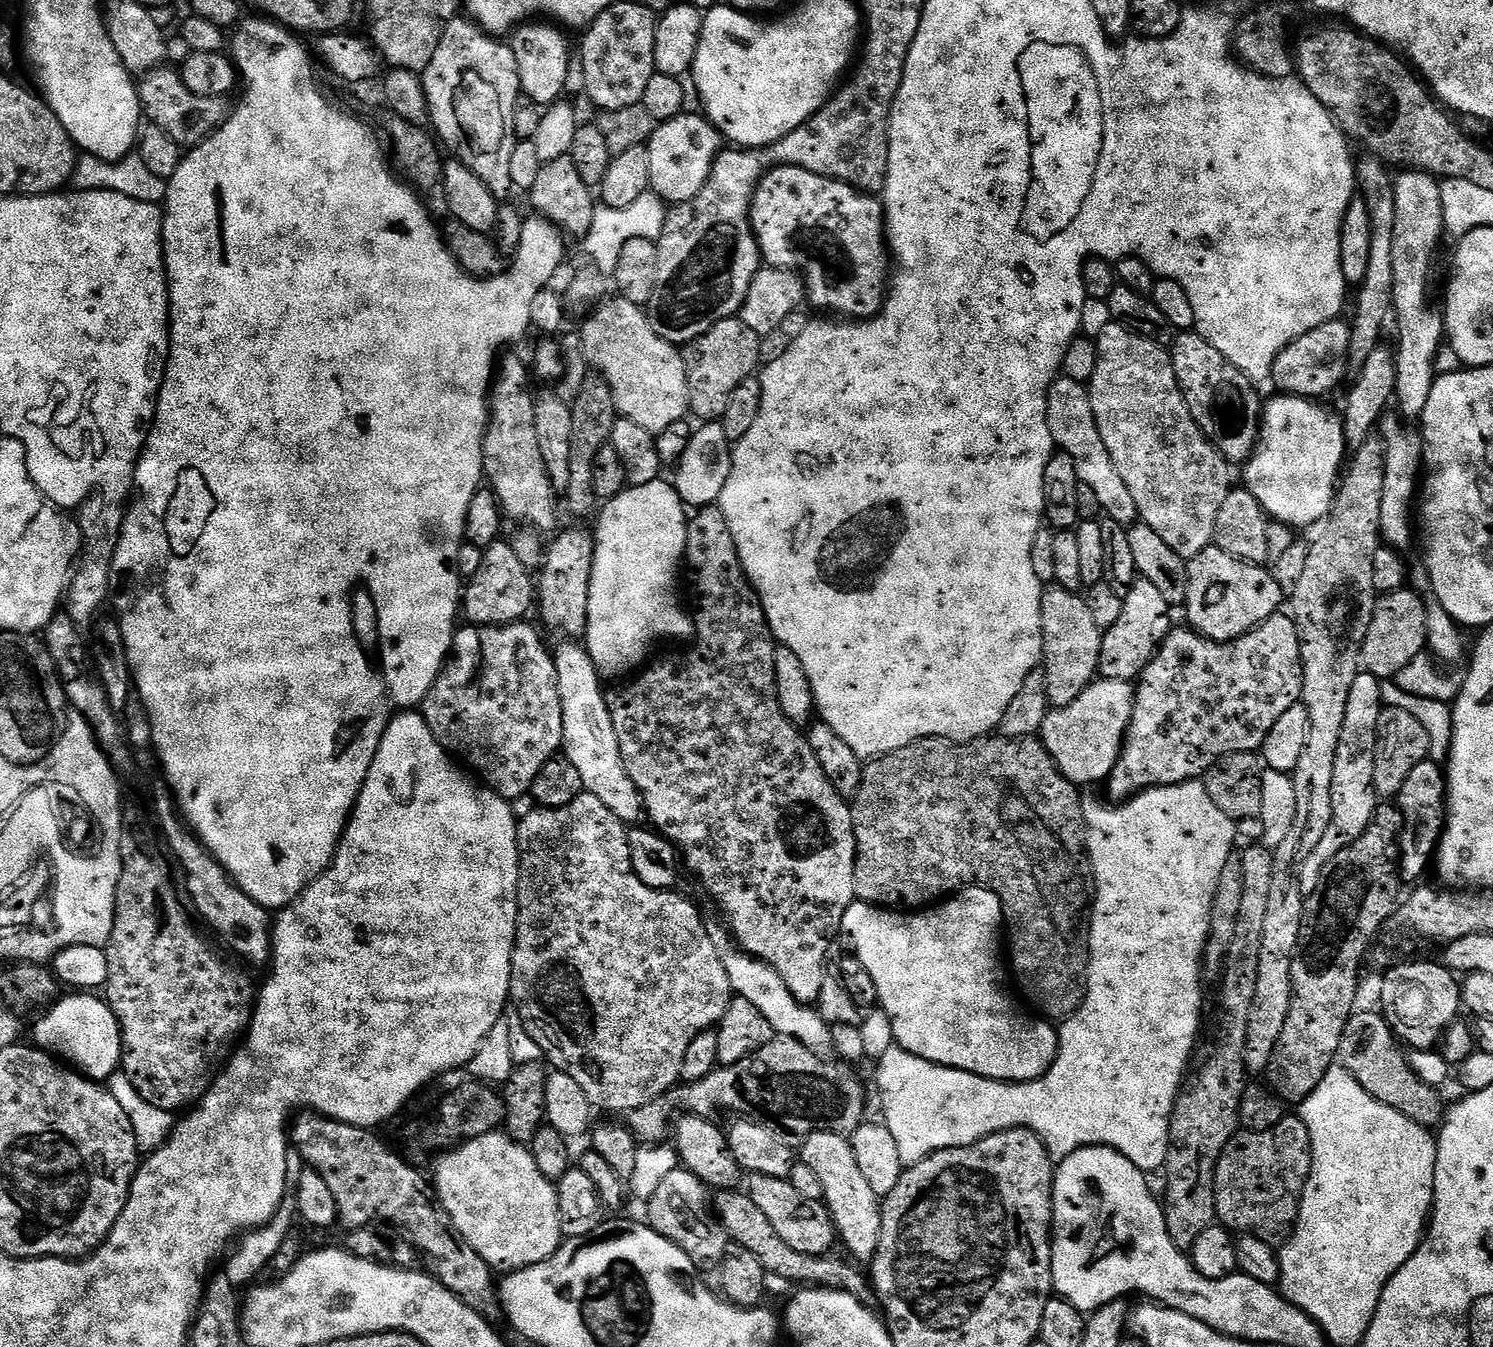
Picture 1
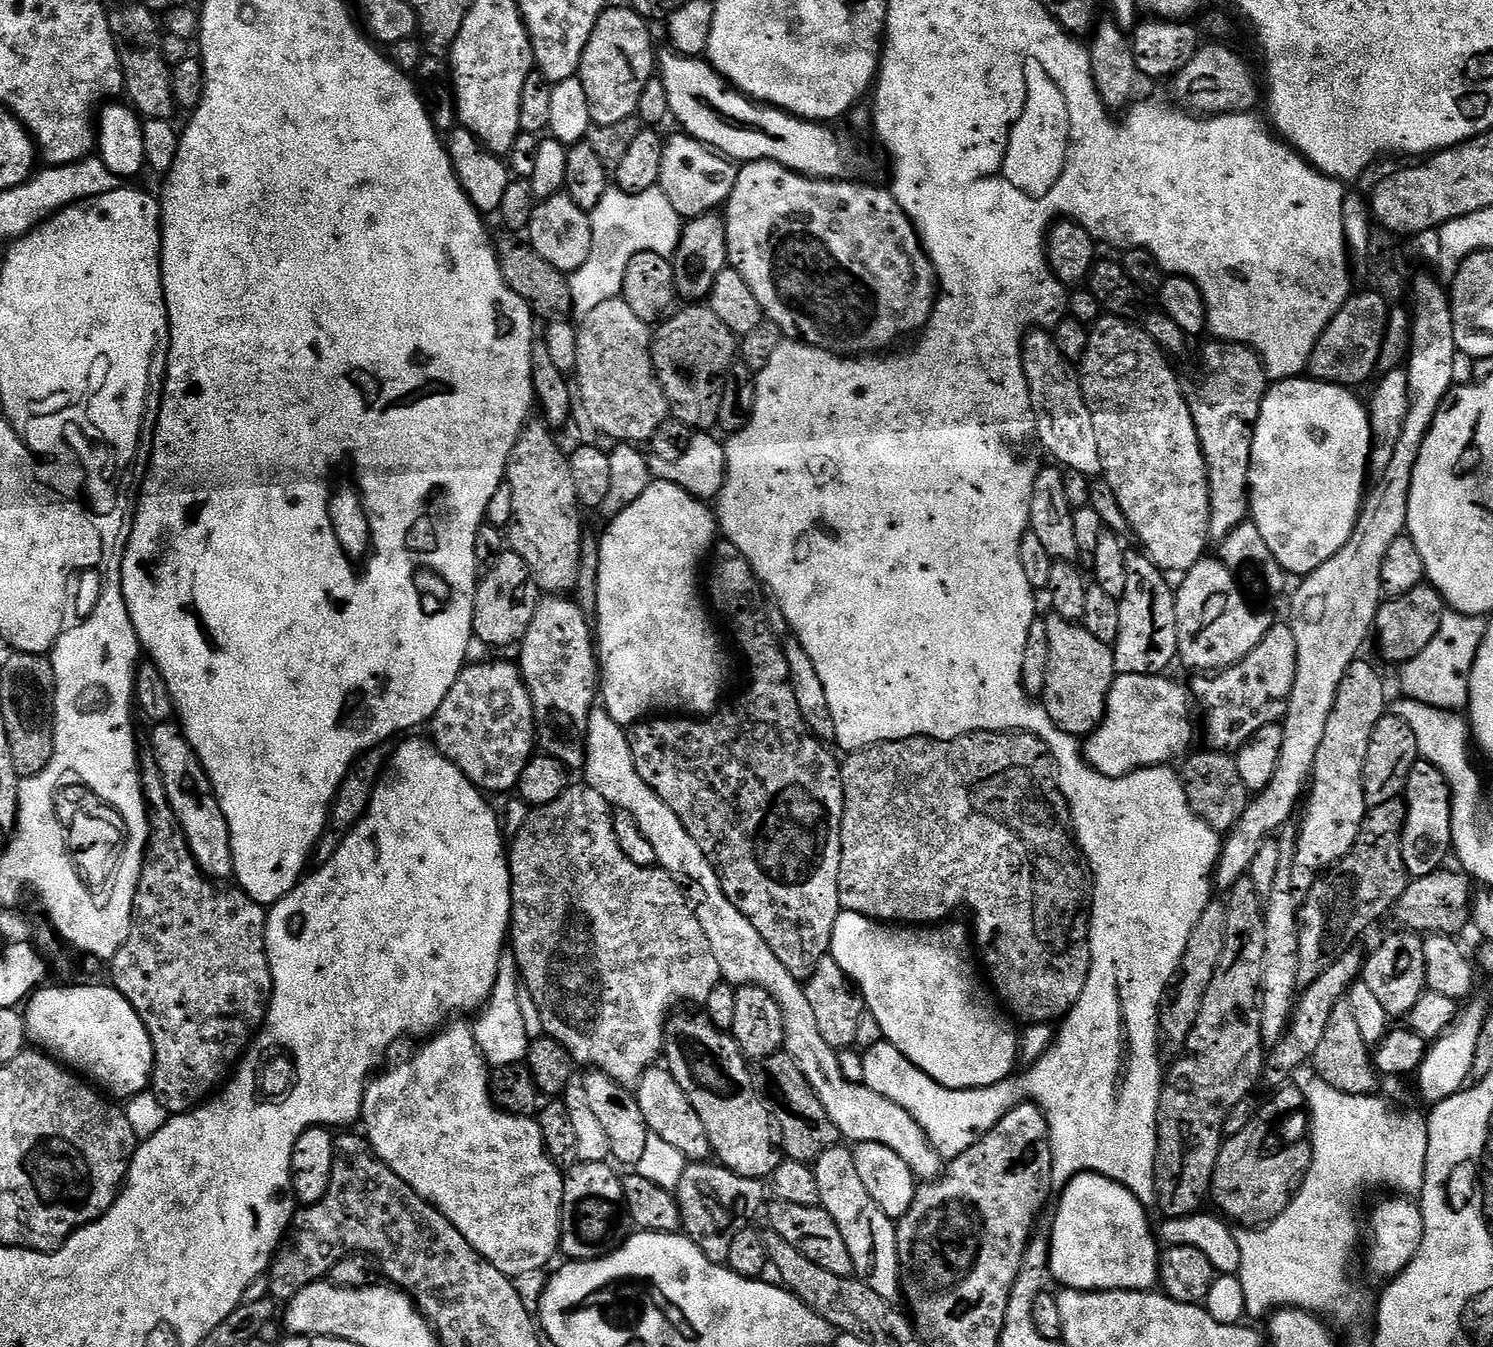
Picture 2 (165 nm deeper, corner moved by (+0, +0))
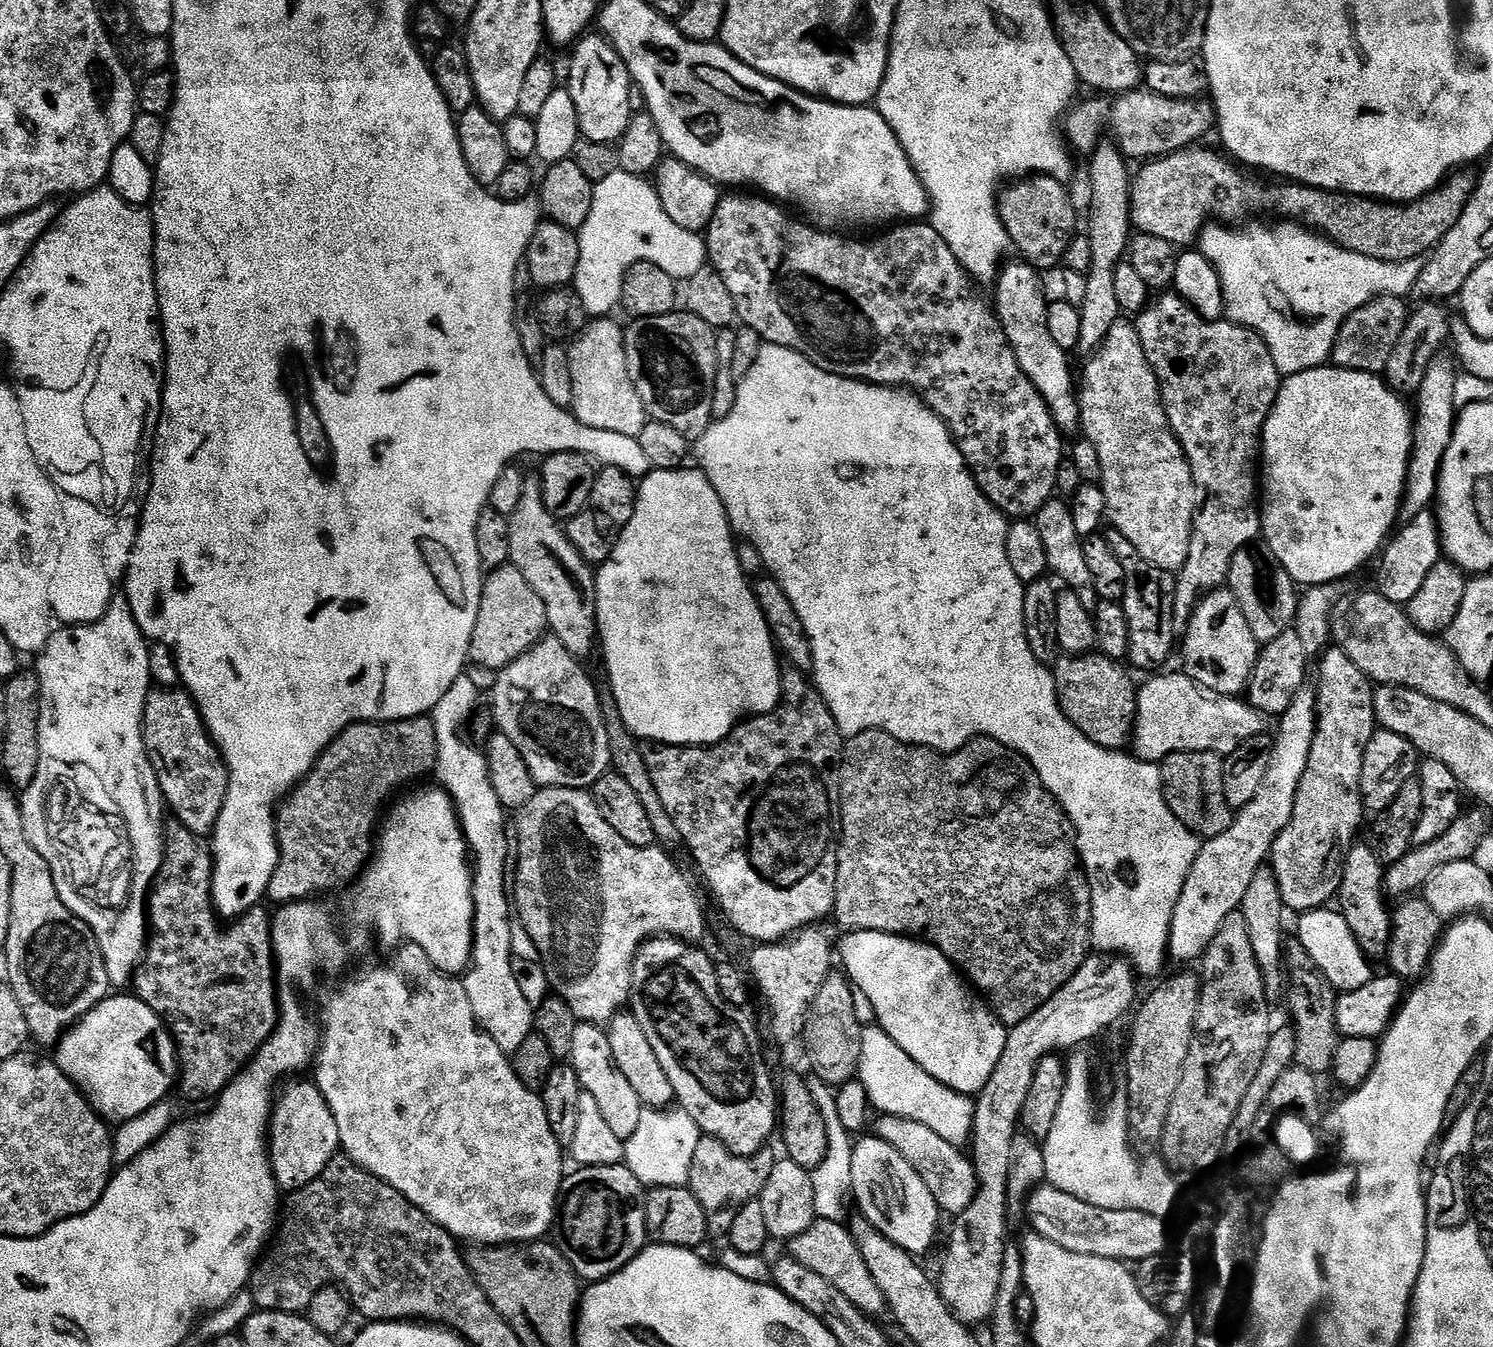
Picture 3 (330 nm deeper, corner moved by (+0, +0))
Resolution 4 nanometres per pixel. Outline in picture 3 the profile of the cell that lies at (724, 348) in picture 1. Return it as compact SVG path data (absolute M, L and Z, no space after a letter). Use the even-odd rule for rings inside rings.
M687 310L654 318L636 318L631 323L624 328L626 370L630 374L630 382L634 382L634 390L638 390L645 412L652 420L672 426L690 442L699 440L701 434L714 423L712 399L716 381L716 332L702 322L702 318Z

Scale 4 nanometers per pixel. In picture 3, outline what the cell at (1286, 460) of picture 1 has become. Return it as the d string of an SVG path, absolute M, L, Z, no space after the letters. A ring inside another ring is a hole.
M1325 366L1323 368L1311 368L1305 372L1295 372L1294 375L1287 377L1281 383L1280 392L1276 396L1274 406L1270 410L1267 422L1264 423L1264 434L1262 437L1262 503L1260 506L1260 527L1262 529L1262 540L1268 551L1274 554L1274 558L1278 558L1278 562L1290 574L1290 578L1295 580L1300 586L1315 586L1317 584L1335 584L1344 582L1347 576L1352 576L1368 559L1375 557L1377 553L1383 549L1386 541L1389 539L1390 533L1393 531L1392 523L1397 523L1400 514L1400 502L1404 499L1404 483L1408 477L1408 459L1412 453L1412 425L1414 423L1413 413L1410 411L1403 399L1397 396L1387 383L1379 375L1370 372L1355 372L1354 370L1346 370L1335 366Z

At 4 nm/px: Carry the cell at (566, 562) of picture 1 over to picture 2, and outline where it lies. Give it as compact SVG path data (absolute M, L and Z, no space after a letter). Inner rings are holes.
M548 594L537 603L536 613L518 645L520 677L528 687L536 719L536 742L543 755L562 762L569 770L584 767L584 743L588 733L588 719L598 700L598 648L594 643L593 625L582 618L582 610L575 599L564 594Z

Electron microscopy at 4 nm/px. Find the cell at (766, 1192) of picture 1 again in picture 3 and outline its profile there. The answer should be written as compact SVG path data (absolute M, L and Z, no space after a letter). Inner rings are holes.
M817 1218L810 1226L810 1230L802 1230L802 1234L787 1241L786 1248L788 1248L786 1252L789 1257L796 1259L807 1270L814 1271L826 1282L830 1282L831 1286L844 1294L868 1317L880 1318L880 1315L888 1312L888 1303L882 1290L878 1290L878 1282L874 1282L851 1231L843 1223Z

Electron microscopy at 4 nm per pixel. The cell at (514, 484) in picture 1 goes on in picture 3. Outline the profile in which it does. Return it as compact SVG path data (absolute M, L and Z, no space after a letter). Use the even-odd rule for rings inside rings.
M525 479L522 490L522 502L518 502L518 510L510 518L510 564L534 586L534 594L542 598L542 606L546 606L546 618L551 635L562 642L562 646L577 658L585 658L598 648L598 629L596 627L596 577L593 569L578 554L575 546L568 541L567 531L561 521L546 510L546 502L542 498L539 479Z

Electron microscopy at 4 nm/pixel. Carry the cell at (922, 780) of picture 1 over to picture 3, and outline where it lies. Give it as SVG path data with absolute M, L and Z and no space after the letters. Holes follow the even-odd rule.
M870 730L857 736L847 737L844 746L844 757L840 760L838 870L836 871L836 906L834 909L834 920L837 920L837 922L844 927L843 931L845 933L885 932L891 936L907 936L923 943L931 944L933 948L937 948L937 950L962 973L965 981L967 981L981 997L986 998L988 1007L996 1013L997 1018L999 1018L1004 1025L1011 1026L1018 1022L1026 1022L1026 1018L1030 1018L1030 1014L1034 1014L1034 1010L1038 1010L1047 1000L1054 998L1054 994L1058 994L1058 990L1062 990L1062 986L1066 986L1066 982L1070 982L1070 978L1074 978L1074 974L1078 974L1082 962L1088 959L1090 955L1090 945L1092 943L1092 887L1088 884L1087 871L1082 867L1080 853L1076 850L1076 841L1068 822L1068 816L1064 813L1064 809L1060 807L1060 803L1044 789L1044 783L1036 777L1036 771L1032 768L1031 764L1009 752L1007 748L1003 748L998 741L987 738L974 739L966 746L959 748L956 752L941 754L926 748L917 748L915 744L903 744L898 738L894 738L885 732Z

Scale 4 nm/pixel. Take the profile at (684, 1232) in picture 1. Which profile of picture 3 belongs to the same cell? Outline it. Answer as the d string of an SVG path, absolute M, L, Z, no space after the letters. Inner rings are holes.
M701 1138L698 1150L694 1150L694 1162L690 1162L690 1178L687 1187L692 1189L694 1198L698 1198L698 1206L702 1206L702 1214L706 1214L706 1226L709 1237L727 1237L730 1226L734 1226L734 1217L738 1210L751 1200L759 1197L766 1186L766 1178L770 1178L770 1170L774 1170L777 1153L765 1150L753 1156L736 1156L725 1144L719 1144L711 1138Z

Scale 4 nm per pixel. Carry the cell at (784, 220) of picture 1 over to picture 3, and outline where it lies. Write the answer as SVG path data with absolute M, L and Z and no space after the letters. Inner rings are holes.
M760 194L748 195L752 196L725 195L714 210L714 218L706 229L711 267L715 268L718 274L722 274L722 282L726 282L726 287L734 298L739 323L759 334L764 344L793 348L798 354L814 362L818 370L826 370L835 376L844 376L848 380L861 380L864 384L878 384L881 388L911 390L948 427L957 450L962 454L972 477L976 479L977 488L989 503L1013 521L1034 518L1038 510L1042 510L1042 506L1046 506L1046 502L1056 496L1058 470L1066 458L1065 437L1060 427L1052 420L1042 394L1038 394L1030 378L1026 378L1022 366L1018 366L1018 358L1014 358L1014 350L1009 346L1006 334L998 326L995 311L976 293L977 285L965 272L958 258L954 258L954 250L946 246L942 234L938 234L938 230L934 230L928 222L900 222L881 231L884 232L881 236L876 236L865 244L860 240L835 240L832 237L835 235L831 231L821 230L803 219L800 221L787 216L784 213L787 211L779 203Z

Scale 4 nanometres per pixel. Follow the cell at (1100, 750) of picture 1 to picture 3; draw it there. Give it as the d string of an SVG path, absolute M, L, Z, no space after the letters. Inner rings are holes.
M1156 674L1143 685L1142 683L1138 688L1138 695L1136 697L1136 731L1130 741L1131 747L1134 749L1134 755L1138 760L1146 760L1149 762L1163 762L1163 760L1170 754L1178 754L1179 752L1217 752L1221 758L1228 755L1228 753L1238 750L1238 746L1242 746L1247 740L1252 739L1254 736L1259 736L1265 731L1264 723L1265 717L1257 712L1251 704L1245 702L1240 698L1233 698L1231 696L1218 696L1214 692L1206 692L1200 685L1195 684L1186 675L1177 674L1177 676L1160 676L1164 674Z

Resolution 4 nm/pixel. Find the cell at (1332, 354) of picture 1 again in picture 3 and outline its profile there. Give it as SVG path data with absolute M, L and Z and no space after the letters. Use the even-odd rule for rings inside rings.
M1379 296L1366 302L1366 306L1354 310L1354 314L1350 314L1350 318L1346 318L1346 322L1338 330L1336 341L1332 347L1331 363L1335 367L1354 370L1355 372L1383 373L1386 362L1390 362L1390 353L1394 351L1398 337L1402 335L1402 330L1406 330L1410 308L1404 303L1405 301L1399 296Z

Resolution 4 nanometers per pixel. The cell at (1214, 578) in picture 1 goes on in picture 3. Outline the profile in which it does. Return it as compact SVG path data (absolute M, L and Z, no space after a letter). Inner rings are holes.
M1225 586L1211 592L1194 610L1188 620L1184 636L1184 668L1183 675L1188 676L1195 684L1200 685L1206 692L1214 692L1218 696L1239 697L1247 689L1248 679L1260 656L1261 645L1257 644L1254 634L1250 634L1250 626L1234 598L1234 594Z

